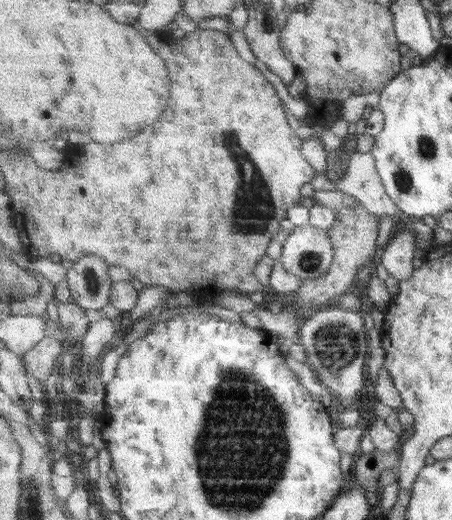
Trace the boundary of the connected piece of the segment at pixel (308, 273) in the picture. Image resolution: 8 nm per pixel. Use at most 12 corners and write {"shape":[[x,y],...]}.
{"shape":[[296,226],[282,241],[284,269],[303,281],[336,260],[329,234]]}

